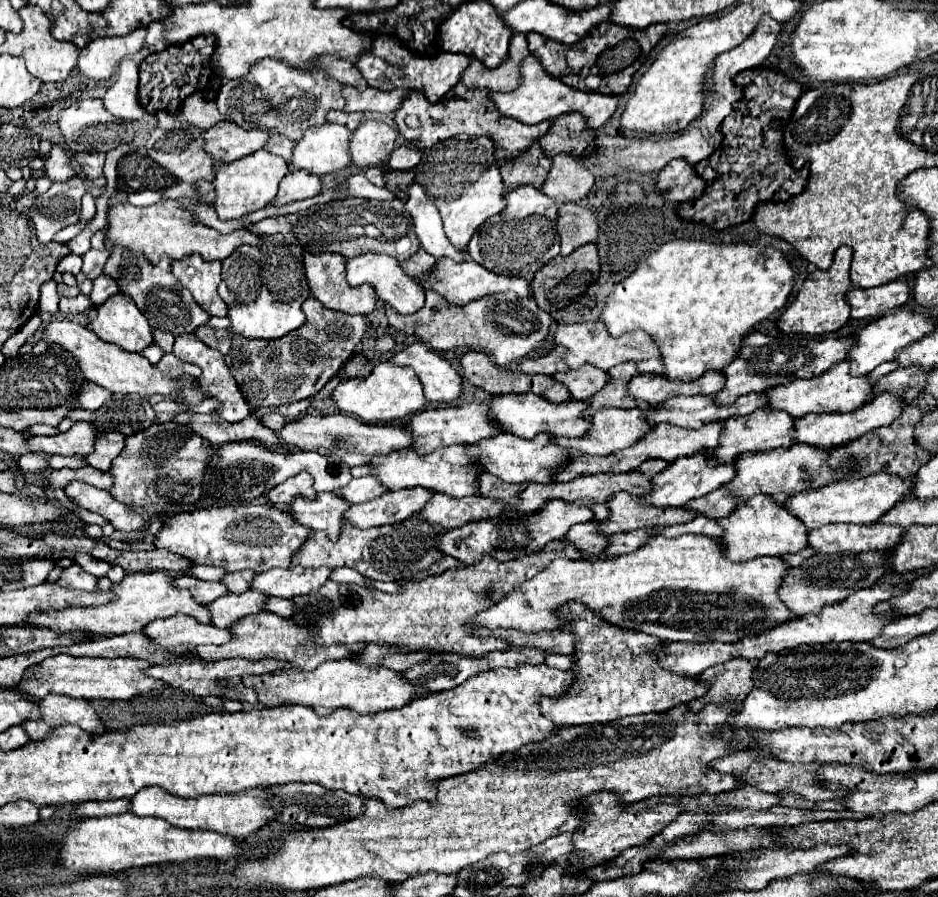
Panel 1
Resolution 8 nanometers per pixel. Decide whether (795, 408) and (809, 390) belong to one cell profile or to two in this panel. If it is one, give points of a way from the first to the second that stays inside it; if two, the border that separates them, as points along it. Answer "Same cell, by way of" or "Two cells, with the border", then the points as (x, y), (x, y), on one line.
Same cell, by way of (807, 402)

